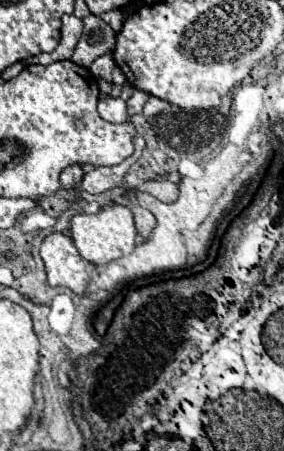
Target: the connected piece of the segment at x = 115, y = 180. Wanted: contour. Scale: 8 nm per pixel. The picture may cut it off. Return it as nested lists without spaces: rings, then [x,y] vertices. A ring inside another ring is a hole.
[[[132,158],[124,160],[122,164],[116,164],[116,166],[104,166],[104,168],[94,168],[90,174],[84,176],[84,180],[80,182],[80,188],[90,192],[90,194],[100,194],[100,192],[106,192],[114,186],[120,186],[128,168],[132,166]]]

